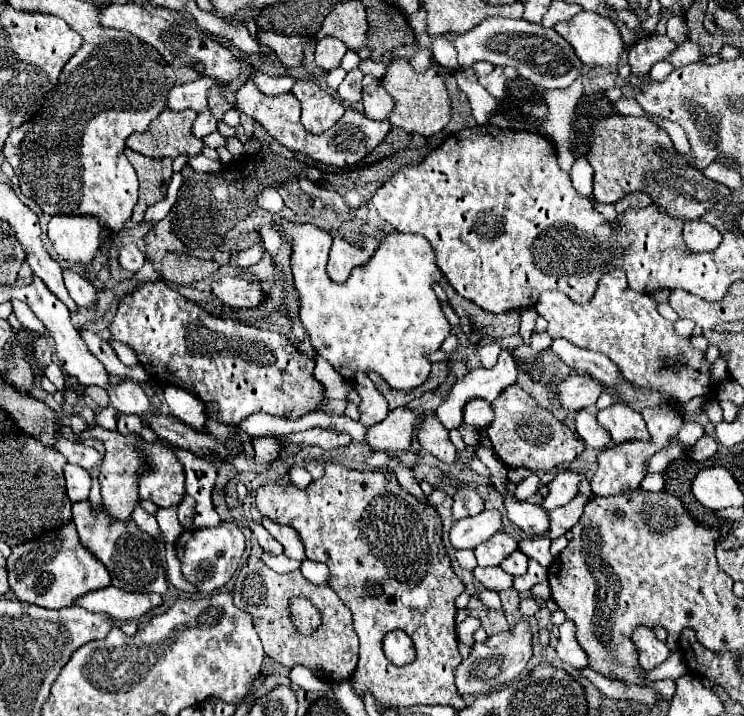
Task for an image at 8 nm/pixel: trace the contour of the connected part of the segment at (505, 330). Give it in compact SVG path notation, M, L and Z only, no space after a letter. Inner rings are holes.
M441 279L439 285L445 289L449 305L459 317L459 327L463 333L467 333L471 343L479 343L481 337L489 339L503 339L519 333L519 309L511 309L507 313L487 313L479 309L475 303L459 297L455 289L447 283L447 279Z

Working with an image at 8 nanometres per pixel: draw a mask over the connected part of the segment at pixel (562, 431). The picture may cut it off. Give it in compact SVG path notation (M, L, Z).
M509 385L503 393L491 403L495 411L495 421L485 435L491 439L495 455L507 467L525 467L531 471L551 471L559 463L571 463L575 457L581 455L583 445L571 433L567 425L555 419L551 413L541 409L529 393L525 393L519 385Z

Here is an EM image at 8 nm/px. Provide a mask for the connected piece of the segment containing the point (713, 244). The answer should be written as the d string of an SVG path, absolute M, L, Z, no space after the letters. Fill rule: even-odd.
M685 221L683 227L683 239L685 239L685 247L691 253L703 253L703 251L713 251L717 249L717 245L721 243L723 235L701 221Z

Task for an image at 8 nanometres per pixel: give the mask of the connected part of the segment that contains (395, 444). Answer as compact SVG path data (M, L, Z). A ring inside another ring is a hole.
M395 407L389 415L367 429L367 443L373 451L393 451L395 455L407 453L419 427L421 415L411 407Z

